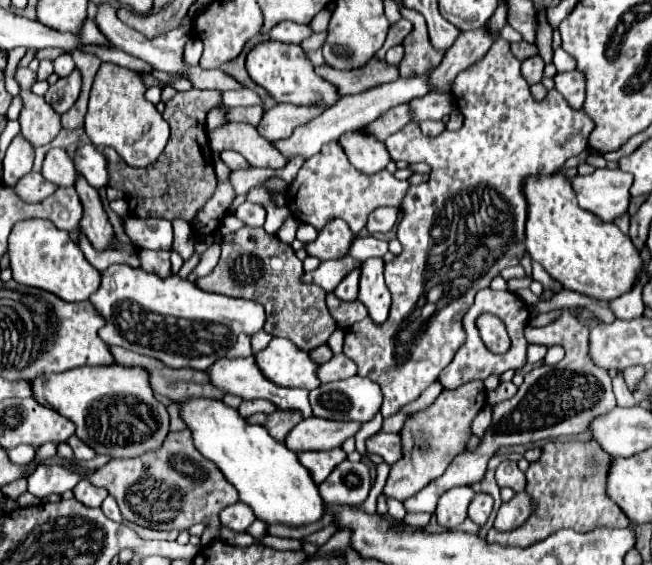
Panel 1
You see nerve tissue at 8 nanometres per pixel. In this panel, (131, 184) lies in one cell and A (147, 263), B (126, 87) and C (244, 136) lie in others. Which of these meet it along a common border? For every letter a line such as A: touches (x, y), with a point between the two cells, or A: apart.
A: apart
B: touches (149, 164)
C: touches (208, 142)

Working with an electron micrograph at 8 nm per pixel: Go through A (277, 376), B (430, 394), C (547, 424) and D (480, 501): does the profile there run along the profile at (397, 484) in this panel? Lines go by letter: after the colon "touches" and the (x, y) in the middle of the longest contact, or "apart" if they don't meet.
A: apart
B: touches (428, 405)
C: touches (436, 477)
D: apart

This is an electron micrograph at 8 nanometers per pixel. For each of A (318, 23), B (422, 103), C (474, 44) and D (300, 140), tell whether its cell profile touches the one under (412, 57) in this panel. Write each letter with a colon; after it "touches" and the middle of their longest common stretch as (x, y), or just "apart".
A: apart
B: apart
C: touches (439, 64)
D: touches (414, 75)

